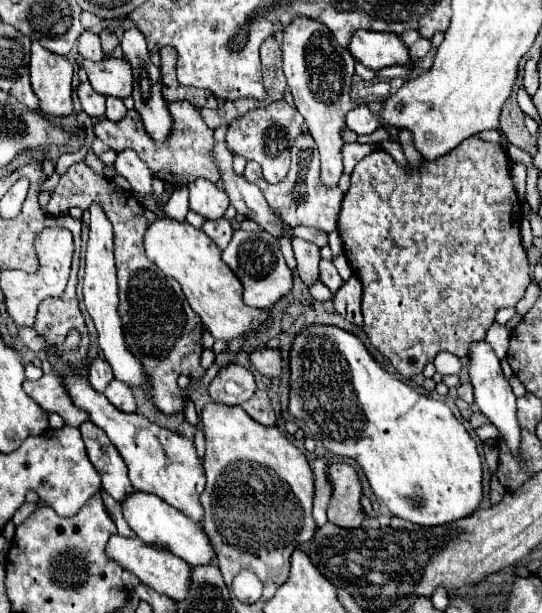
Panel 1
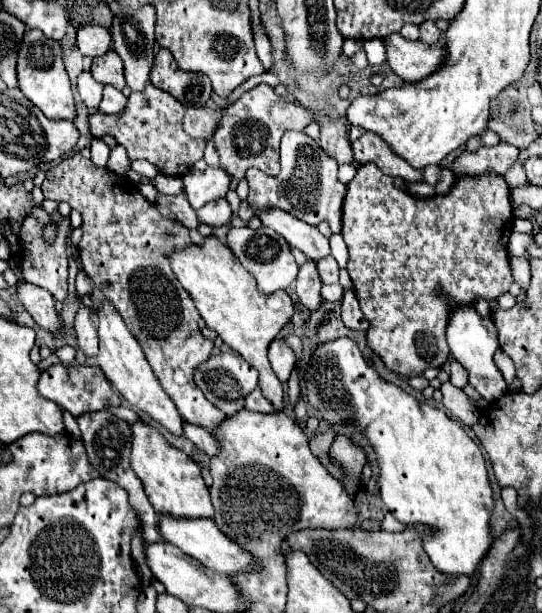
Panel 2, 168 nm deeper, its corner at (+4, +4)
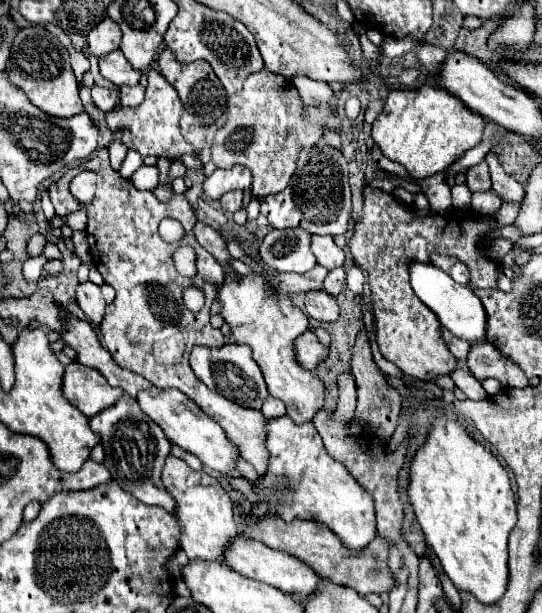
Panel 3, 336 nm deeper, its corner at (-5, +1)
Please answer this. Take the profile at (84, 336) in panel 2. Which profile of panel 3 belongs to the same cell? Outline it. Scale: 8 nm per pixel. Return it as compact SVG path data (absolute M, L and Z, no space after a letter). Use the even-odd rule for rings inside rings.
M84 281L76 287L76 301L78 305L82 307L82 311L96 323L100 325L102 323L102 317L104 317L104 297L102 297L102 291L98 285L94 285L92 281Z

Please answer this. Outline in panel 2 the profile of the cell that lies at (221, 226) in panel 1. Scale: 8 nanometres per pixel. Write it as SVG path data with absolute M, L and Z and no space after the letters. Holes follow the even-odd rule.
M219 198L219 200L213 200L205 206L201 206L197 210L197 218L201 224L207 224L207 226L225 226L231 222L231 208L227 204L225 198Z

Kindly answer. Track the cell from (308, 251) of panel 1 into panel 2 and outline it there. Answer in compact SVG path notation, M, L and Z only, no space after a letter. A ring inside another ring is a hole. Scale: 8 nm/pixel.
M311 258L303 266L299 266L299 276L297 276L297 296L301 304L309 310L317 310L321 304L321 278L317 274L317 266Z

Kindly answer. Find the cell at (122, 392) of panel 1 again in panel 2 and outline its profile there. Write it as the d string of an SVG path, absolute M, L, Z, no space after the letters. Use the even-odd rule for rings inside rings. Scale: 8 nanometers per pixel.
M63 364L49 366L47 370L41 370L37 390L43 398L53 400L59 408L71 412L75 418L87 410L97 412L97 410L103 410L105 406L121 404L119 394L111 388L111 384L107 382L99 366L63 366Z

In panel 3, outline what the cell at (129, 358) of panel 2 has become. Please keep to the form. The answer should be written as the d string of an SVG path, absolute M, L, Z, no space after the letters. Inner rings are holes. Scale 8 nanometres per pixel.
M150 387L138 393L138 403L142 411L164 429L170 443L182 447L184 451L194 453L206 467L222 475L236 471L236 461L240 459L240 451L236 449L236 445L232 445L232 441L228 441L224 429L220 429L220 423L212 421L212 417L208 417L194 401L190 401L188 395L162 393L158 387Z

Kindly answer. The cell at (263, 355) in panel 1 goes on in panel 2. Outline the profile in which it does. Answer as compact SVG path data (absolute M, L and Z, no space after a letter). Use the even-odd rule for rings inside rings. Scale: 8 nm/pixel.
M271 342L269 346L269 362L273 372L281 382L289 380L289 374L295 366L295 352L285 342Z

